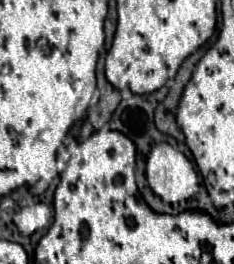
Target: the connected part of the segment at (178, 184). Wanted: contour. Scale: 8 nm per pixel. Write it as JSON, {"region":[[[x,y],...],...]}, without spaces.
{"region":[[[168,142],[152,148],[146,160],[146,176],[152,192],[166,204],[190,200],[200,188],[192,158]]]}

